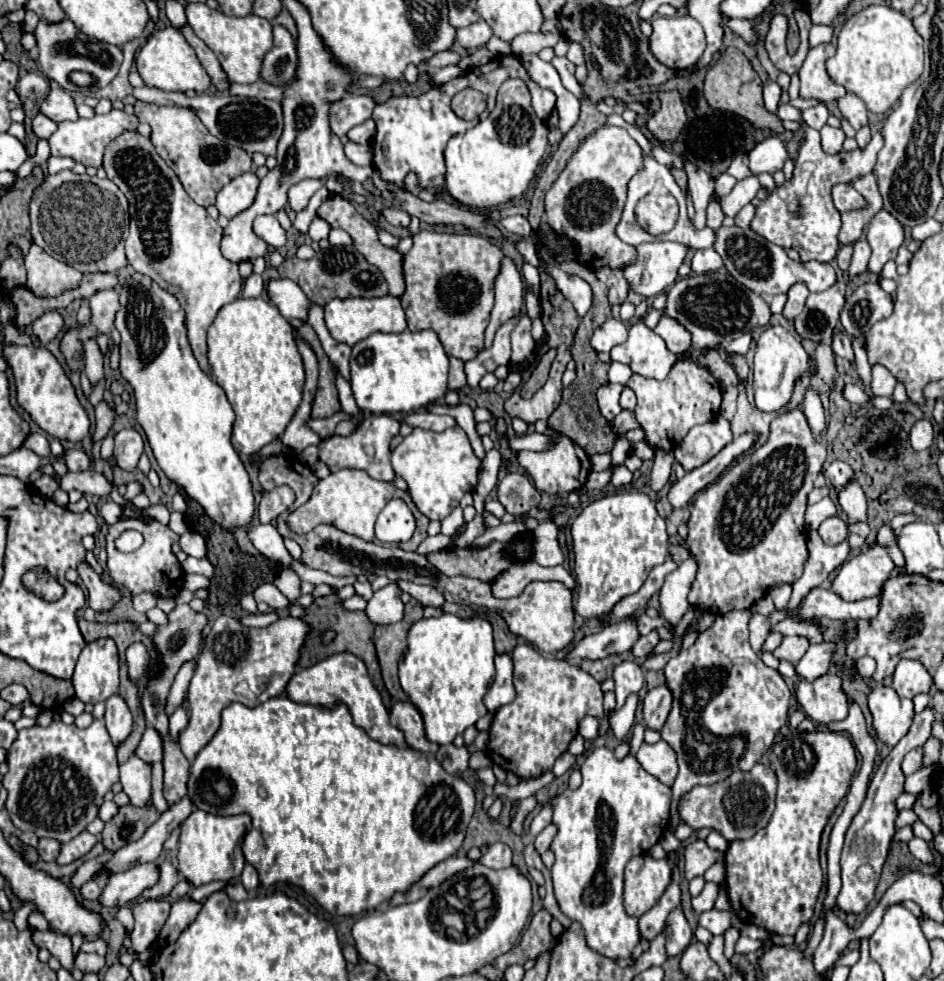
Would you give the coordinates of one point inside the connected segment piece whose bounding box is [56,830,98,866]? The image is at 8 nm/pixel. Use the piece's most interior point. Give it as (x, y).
(82, 844)

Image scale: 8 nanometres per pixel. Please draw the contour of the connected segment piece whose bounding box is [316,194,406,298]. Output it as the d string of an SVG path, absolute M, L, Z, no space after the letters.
M330 194L330 196L320 204L320 208L316 210L316 214L318 214L320 218L324 218L326 222L330 222L332 228L342 228L342 230L346 230L346 232L352 236L354 248L356 248L370 264L374 264L374 266L378 266L378 268L382 270L382 274L384 274L384 278L386 278L386 284L388 284L392 296L400 298L400 296L404 294L406 284L404 284L404 274L402 274L402 254L400 254L396 248L386 248L386 246L380 244L376 226L370 224L366 218L362 218L362 216L356 212L356 208L352 206L352 202L350 202L348 198L340 196L340 194Z

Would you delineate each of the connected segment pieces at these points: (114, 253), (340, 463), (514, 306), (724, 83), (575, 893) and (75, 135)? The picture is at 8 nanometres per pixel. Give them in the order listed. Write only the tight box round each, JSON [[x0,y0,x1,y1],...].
[[30,170,128,272],[320,414,400,482],[486,258,524,348],[704,48,784,134],[552,746,670,960],[48,110,138,168]]

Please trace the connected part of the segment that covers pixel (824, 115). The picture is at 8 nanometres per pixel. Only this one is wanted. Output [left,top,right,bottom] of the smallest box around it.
[802,104,828,130]

